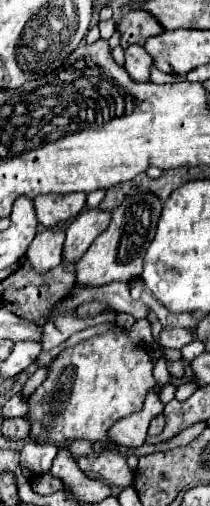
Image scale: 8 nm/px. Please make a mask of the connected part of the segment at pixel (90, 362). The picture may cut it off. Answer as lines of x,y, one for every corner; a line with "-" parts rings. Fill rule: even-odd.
108,332
64,349
50,365
44,383
30,397
30,409
26,413
30,437
36,443
56,445
58,449
66,449
66,441
74,439
86,439
90,443
102,441
104,449
100,453
76,459
78,467
84,473
102,475
110,485
128,487
132,481
130,467
126,465
126,457
120,455
118,445
108,437
108,431
118,419
140,411
150,391
160,393
162,385
154,379
152,367
154,363
147,346
142,349
124,333

